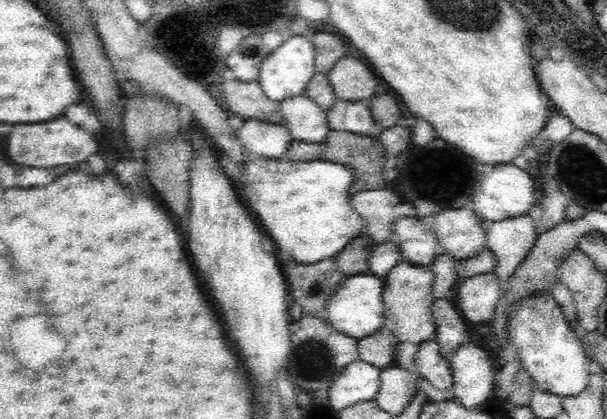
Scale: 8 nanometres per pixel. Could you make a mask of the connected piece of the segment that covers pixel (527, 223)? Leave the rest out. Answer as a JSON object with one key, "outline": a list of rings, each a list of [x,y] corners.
{"outline":[[[536,215],[514,217],[488,225],[488,249],[496,257],[496,277],[508,281],[538,241]]]}

